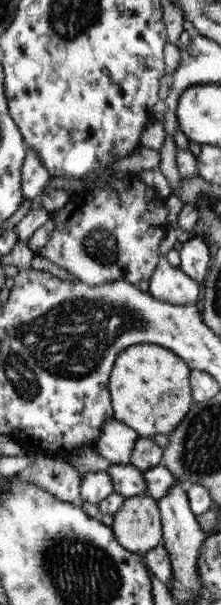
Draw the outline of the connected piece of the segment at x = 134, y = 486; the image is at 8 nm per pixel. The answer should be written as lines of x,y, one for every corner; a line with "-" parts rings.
113,464
106,471
113,482
114,493
121,494
126,499
138,495
147,495
143,471
134,465

